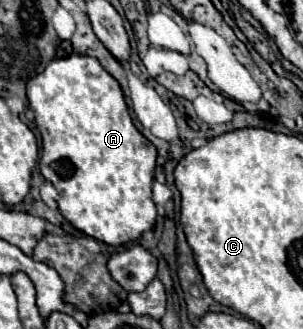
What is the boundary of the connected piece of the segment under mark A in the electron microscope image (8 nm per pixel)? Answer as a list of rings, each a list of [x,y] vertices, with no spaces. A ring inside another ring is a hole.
[[[70,55],[64,58],[57,58],[52,61],[40,75],[36,75],[30,83],[28,83],[28,105],[34,111],[34,119],[36,119],[36,129],[42,135],[42,157],[40,157],[40,171],[42,175],[56,187],[60,199],[58,199],[58,209],[64,215],[64,219],[68,223],[72,223],[76,229],[84,231],[86,235],[94,237],[96,241],[108,243],[108,245],[124,245],[128,241],[136,241],[144,231],[152,229],[156,223],[156,205],[152,201],[152,179],[154,179],[154,167],[156,167],[156,147],[136,129],[136,125],[132,123],[128,105],[124,101],[122,89],[118,85],[118,81],[114,81],[114,77],[110,77],[110,73],[106,73],[106,69],[100,65],[100,61],[96,57],[87,55]],[[52,163],[60,163],[60,169],[52,169]]]

